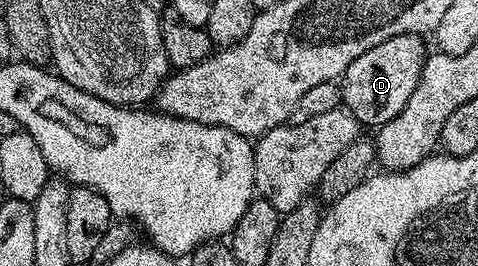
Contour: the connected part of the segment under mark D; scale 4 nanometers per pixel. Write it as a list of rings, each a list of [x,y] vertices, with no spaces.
[[[399,34],[395,38],[387,38],[387,42],[371,46],[367,54],[359,54],[359,58],[347,66],[345,75],[339,80],[341,103],[358,125],[386,124],[403,110],[403,106],[407,106],[407,98],[415,94],[415,86],[419,86],[419,74],[423,74],[425,65],[427,49],[421,40],[424,39],[418,34]]]

